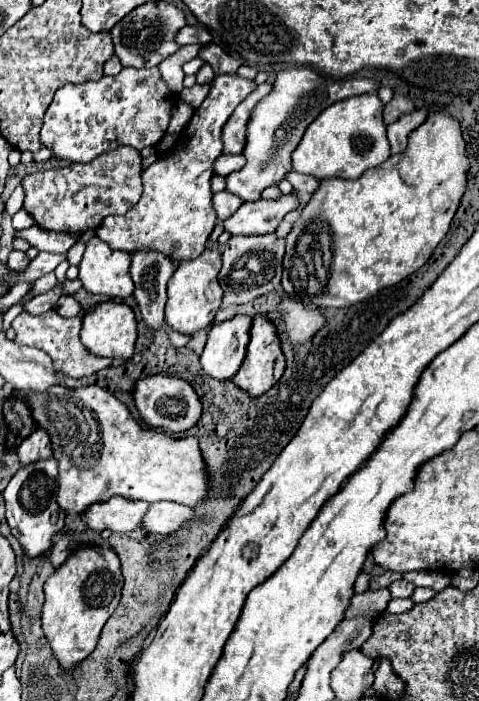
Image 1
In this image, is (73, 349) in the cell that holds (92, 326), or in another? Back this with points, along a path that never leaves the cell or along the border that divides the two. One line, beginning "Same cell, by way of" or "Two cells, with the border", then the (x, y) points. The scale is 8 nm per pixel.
Two cells, with the border (82, 317), (80, 339), (81, 342), (85, 345), (85, 348), (87, 348), (89, 352), (92, 352), (97, 356), (111, 357), (114, 358), (116, 361)

